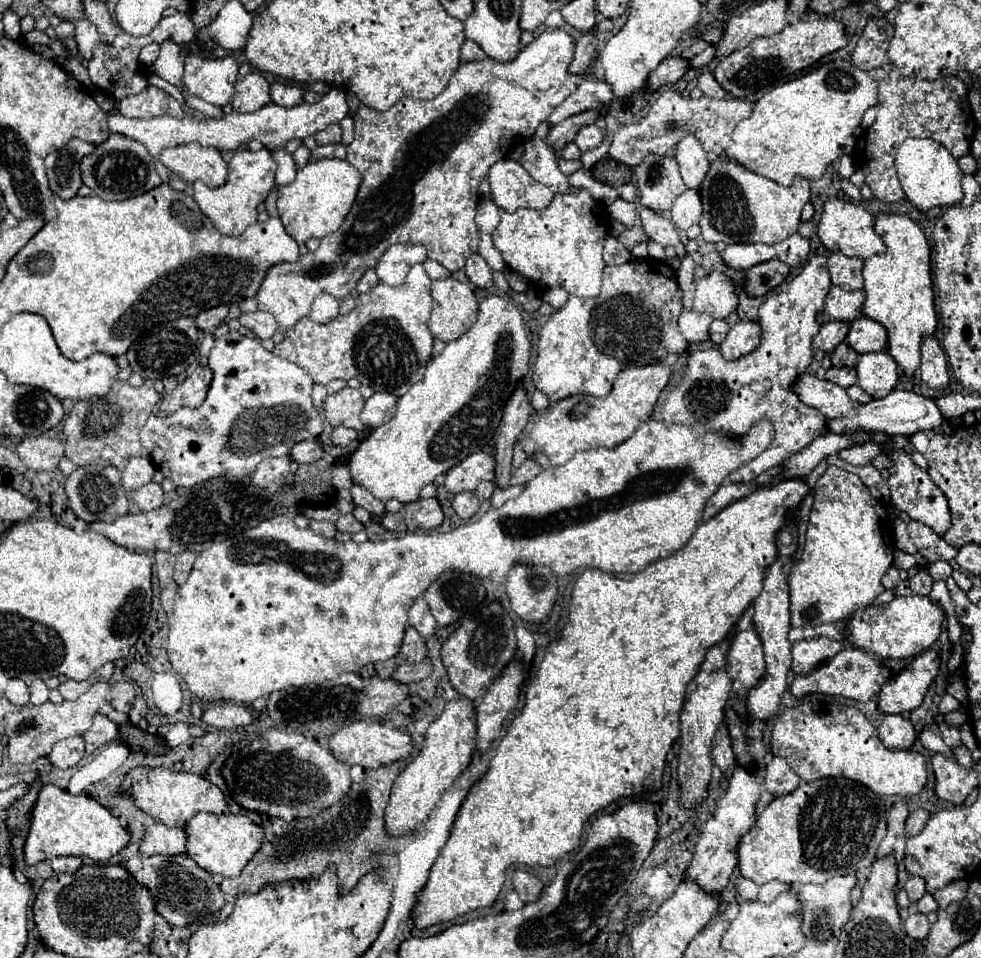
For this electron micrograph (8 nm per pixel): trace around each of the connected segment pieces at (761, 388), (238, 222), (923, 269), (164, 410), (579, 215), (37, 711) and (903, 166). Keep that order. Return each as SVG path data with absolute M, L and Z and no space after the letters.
M827 256L809 258L803 270L791 280L789 290L767 298L759 308L763 340L753 352L733 362L725 360L717 348L695 352L689 358L681 384L673 388L663 402L665 424L683 422L701 432L717 430L725 434L743 434L761 418L769 418L773 422L773 442L755 460L735 470L729 476L733 482L755 480L767 470L781 466L787 456L803 450L809 442L827 432L827 418L819 410L803 404L793 394L791 382L803 374L813 360L813 338L819 330L815 316L823 308L829 286Z
M261 148L259 152L239 150L235 152L231 164L229 164L229 180L221 188L207 188L201 182L193 182L193 198L199 204L201 212L213 222L213 226L221 234L239 236L249 224L257 220L257 206L265 200L267 192L277 184L275 182L277 164L271 158L267 148Z
M883 212L875 220L875 232L885 242L885 252L869 256L863 266L865 302L863 314L881 322L889 332L889 352L907 372L919 366L919 338L931 334L937 324L933 276L931 276L931 246L923 230L905 214Z
M209 366L191 368L189 378L159 402L157 414L169 416L183 406L199 408L203 404L205 396L209 394L209 384L211 382L213 382L213 370Z
M573 188L569 194L557 194L549 208L545 210L527 210L521 208L517 212L501 210L501 222L493 232L493 246L501 252L507 268L519 270L523 276L531 280L541 280L545 286L563 286L569 294L581 298L595 298L601 294L603 282L603 238L607 230L597 220L597 202L583 188Z
M99 680L91 686L89 692L85 692L81 698L75 702L63 702L63 704L53 704L45 702L41 706L27 704L11 714L5 716L5 736L7 736L7 758L15 764L31 764L37 758L49 756L51 748L71 736L83 736L89 730L89 724L93 720L93 714L109 700L111 694L111 684L105 680Z
M909 138L905 140L895 156L895 168L901 180L901 186L913 204L913 208L927 212L929 208L935 206L953 206L963 200L961 192L961 176L963 172L959 170L957 160L949 154L949 150L929 138Z

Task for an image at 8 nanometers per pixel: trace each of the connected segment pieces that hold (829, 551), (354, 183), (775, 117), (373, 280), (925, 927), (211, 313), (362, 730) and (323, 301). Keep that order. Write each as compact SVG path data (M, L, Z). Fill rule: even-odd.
M831 464L817 484L805 546L789 574L793 628L839 622L853 610L871 604L883 590L881 576L894 560L891 546L883 540L881 520L875 510L877 500L855 474Z
M323 158L301 166L297 172L297 178L291 184L279 186L277 210L289 236L293 236L297 244L303 244L311 236L323 238L335 232L341 226L351 204L355 202L359 182L361 182L361 174L347 160Z
M849 60L823 64L813 72L775 86L757 104L749 118L741 120L733 132L729 158L745 164L779 184L791 184L793 176L817 180L829 164L855 148L855 130L863 114L879 104L877 80L853 66Z
M367 270L365 274L363 274L363 278L357 282L357 292L359 294L363 294L363 292L369 292L375 284L379 282L379 278L377 278L377 274L375 274L375 270Z
M921 912L911 914L911 916L903 922L903 926L905 926L905 932L907 932L911 938L915 938L915 940L925 940L925 938L929 936L929 922L927 922L925 914L921 914Z
M219 304L219 306L215 306L215 308L203 310L203 312L197 316L197 326L199 326L201 330L209 332L209 330L213 330L215 326L223 324L225 318L227 318L227 314L229 314L229 306L227 306L227 304Z
M351 720L343 724L329 738L329 750L333 752L335 760L341 760L347 766L357 764L361 768L379 768L397 760L405 760L409 757L412 748L409 734L371 720Z
M319 294L311 306L309 318L319 324L327 324L339 314L339 300L331 294Z

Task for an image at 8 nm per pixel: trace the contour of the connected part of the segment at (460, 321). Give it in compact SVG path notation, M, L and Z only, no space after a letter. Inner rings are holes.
M453 278L433 280L433 312L429 330L435 340L459 340L477 320L477 300L471 288Z

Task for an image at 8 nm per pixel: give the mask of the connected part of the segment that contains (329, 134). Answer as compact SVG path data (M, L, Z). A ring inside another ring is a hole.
M333 124L327 130L317 132L313 138L315 138L317 144L335 144L335 142L341 142L341 128L339 128L339 124Z

